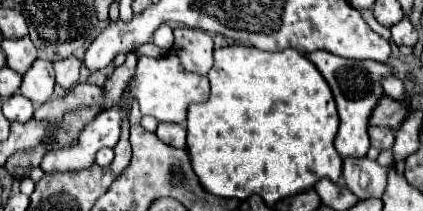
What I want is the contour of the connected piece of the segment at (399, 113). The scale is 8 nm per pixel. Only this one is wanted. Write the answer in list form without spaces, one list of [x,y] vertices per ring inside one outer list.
[[[381,98],[381,102],[377,104],[377,110],[373,110],[369,118],[369,124],[397,130],[397,126],[405,120],[405,114],[407,114],[407,102]]]

